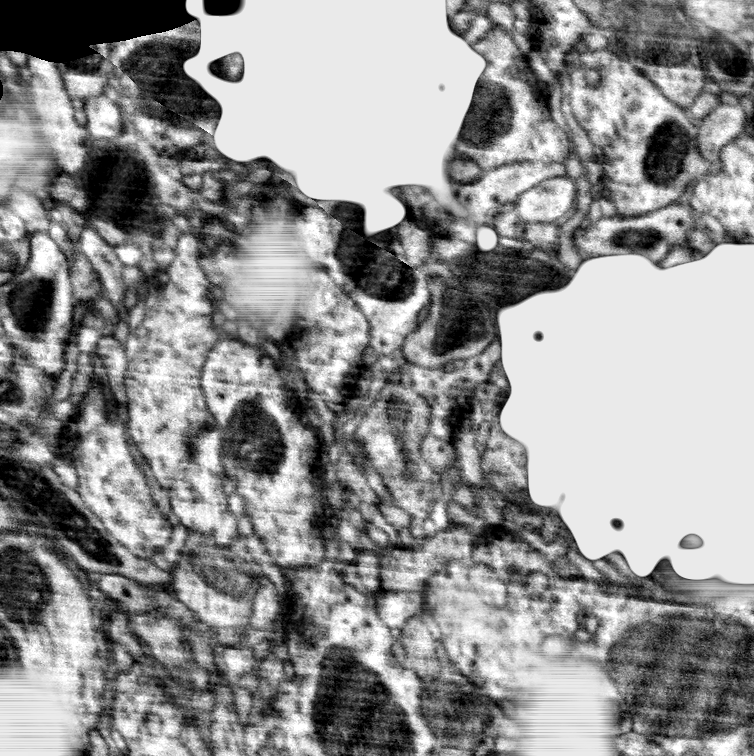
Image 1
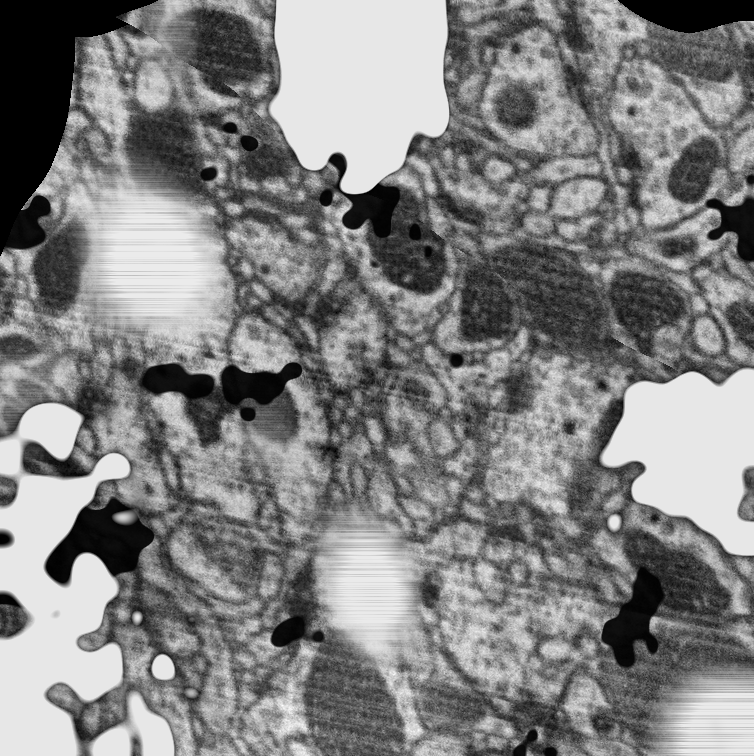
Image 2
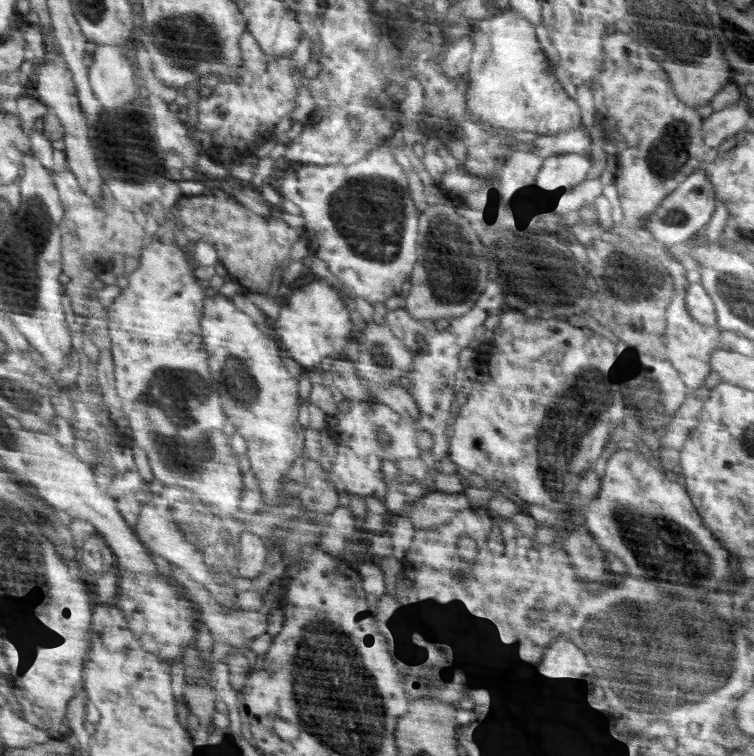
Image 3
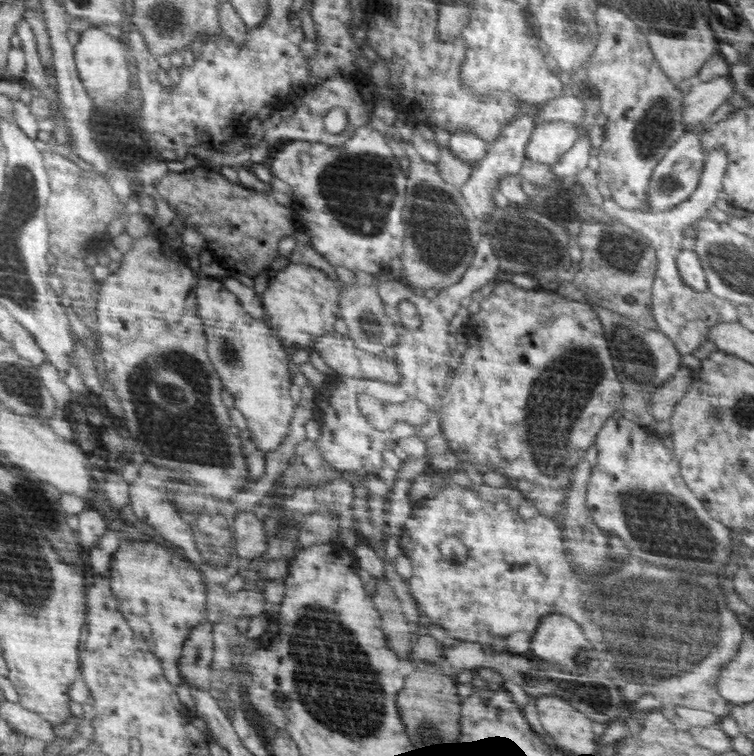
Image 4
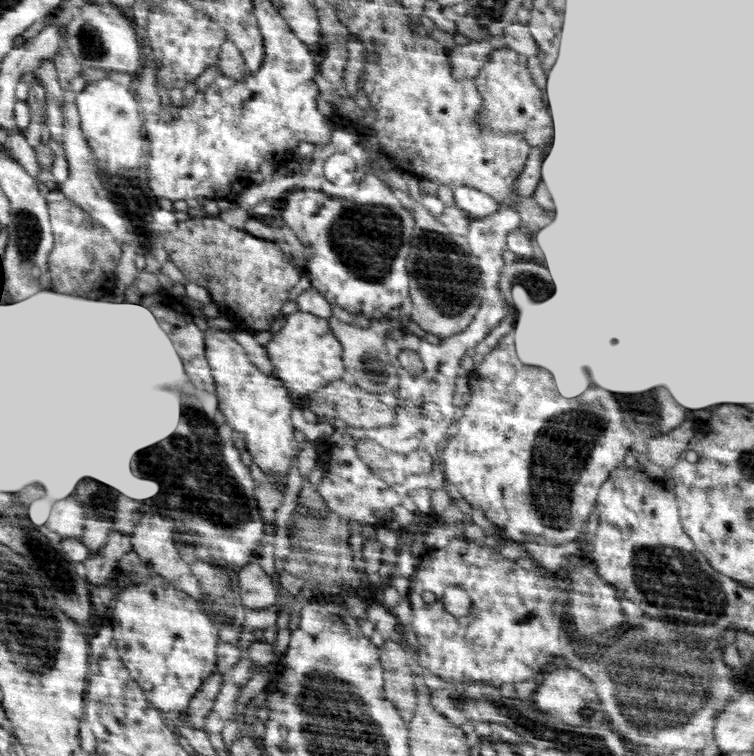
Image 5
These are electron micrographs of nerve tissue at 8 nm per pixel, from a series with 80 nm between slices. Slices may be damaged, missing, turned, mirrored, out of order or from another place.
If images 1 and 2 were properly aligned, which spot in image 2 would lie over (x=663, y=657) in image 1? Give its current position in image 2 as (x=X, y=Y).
(x=658, y=670)

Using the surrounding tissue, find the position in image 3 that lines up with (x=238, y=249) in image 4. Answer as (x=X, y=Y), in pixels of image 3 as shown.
(x=249, y=270)

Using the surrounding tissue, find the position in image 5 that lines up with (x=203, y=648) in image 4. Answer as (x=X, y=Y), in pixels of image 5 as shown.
(x=207, y=698)

